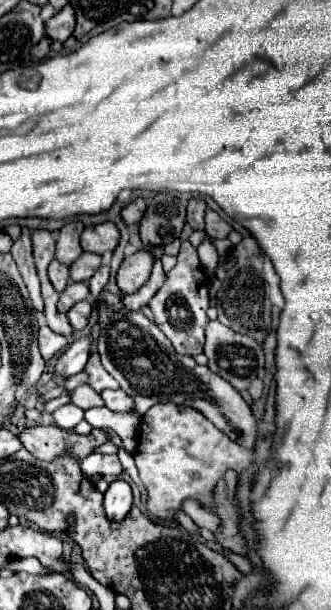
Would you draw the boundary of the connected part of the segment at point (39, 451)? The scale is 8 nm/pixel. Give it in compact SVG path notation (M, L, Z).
M29 426L25 428L21 434L19 434L19 440L21 444L37 458L37 460L53 460L57 456L61 456L65 450L71 450L71 454L79 460L83 460L85 456L89 456L97 446L101 446L103 442L107 442L107 436L101 432L101 430L93 430L89 436L79 436L75 432L69 432L69 430L61 430L57 426Z

